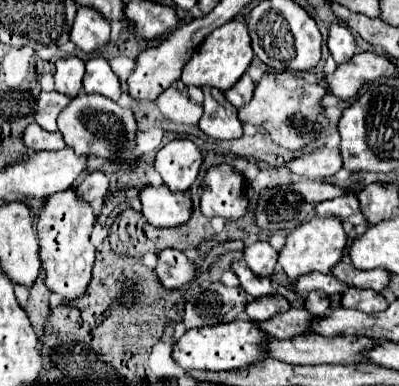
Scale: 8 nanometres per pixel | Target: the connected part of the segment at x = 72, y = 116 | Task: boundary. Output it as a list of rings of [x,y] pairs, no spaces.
[[[81,92],[59,114],[57,124],[59,124],[59,132],[63,134],[67,146],[73,148],[77,156],[107,158],[121,168],[133,168],[139,160],[139,156],[135,156],[137,122],[135,122],[133,112],[127,108],[121,108],[117,102],[105,96],[99,96],[99,94],[87,96],[85,92]]]

